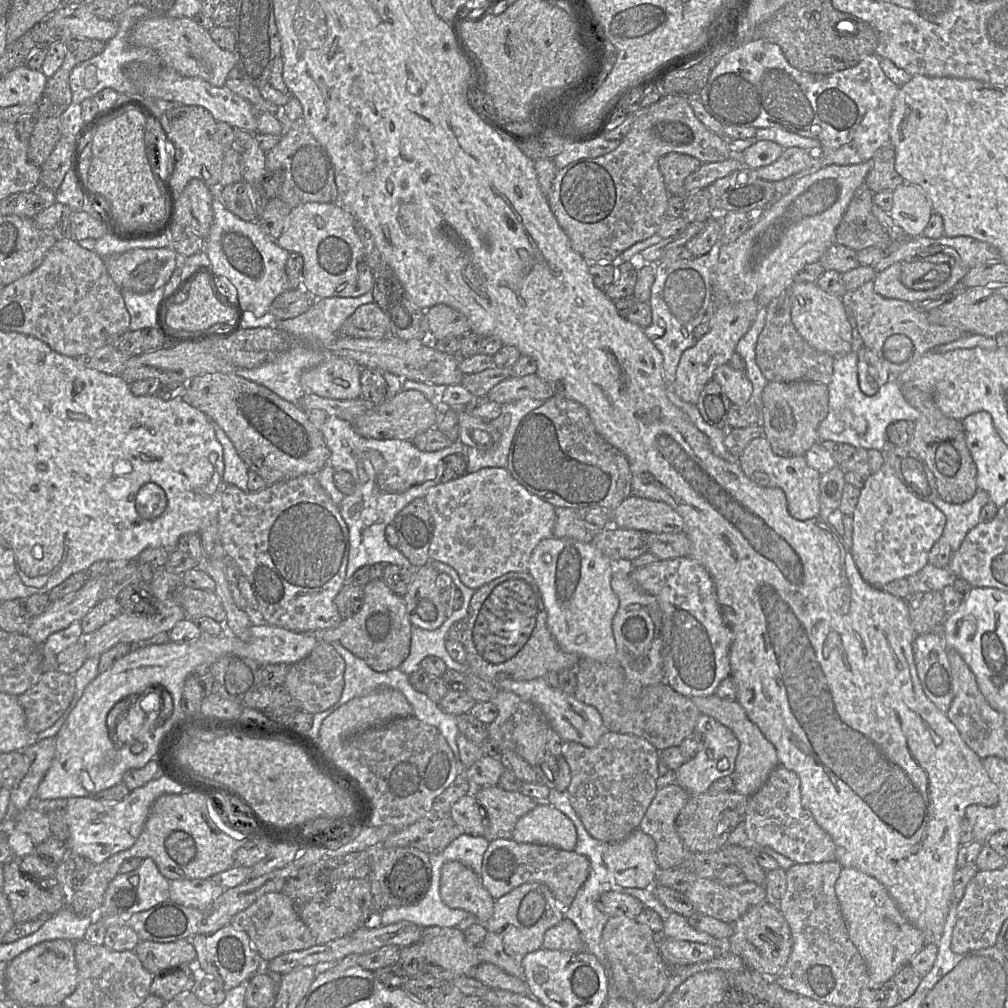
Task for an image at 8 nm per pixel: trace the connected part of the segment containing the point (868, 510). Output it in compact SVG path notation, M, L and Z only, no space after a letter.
M884 460L879 471L869 475L852 514L853 544L851 554L862 578L871 586L881 586L897 579L907 578L928 564L929 552L942 536L946 516L932 502L915 497L897 477L894 469Z

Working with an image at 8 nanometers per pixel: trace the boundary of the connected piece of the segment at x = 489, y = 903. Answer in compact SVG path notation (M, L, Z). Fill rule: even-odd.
M446 862L441 870L440 896L450 908L462 909L486 924L495 900L482 885L480 876L460 862Z

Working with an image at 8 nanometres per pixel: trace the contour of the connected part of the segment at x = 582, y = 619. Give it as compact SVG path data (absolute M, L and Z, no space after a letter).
M554 536L542 540L533 550L528 573L535 580L547 613L547 627L559 647L582 659L612 662L616 644L612 621L619 599L611 586L615 563L592 543Z

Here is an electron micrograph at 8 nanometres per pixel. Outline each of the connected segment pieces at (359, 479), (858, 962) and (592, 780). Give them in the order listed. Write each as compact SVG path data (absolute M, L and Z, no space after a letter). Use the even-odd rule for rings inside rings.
M328 416L322 425L321 432L330 451L329 463L317 474L317 479L322 488L327 492L334 504L338 505L339 512L349 530L350 552L346 569L347 581L354 573L364 566L374 564L392 564L402 568L413 568L409 560L396 547L392 547L386 541L385 529L392 524L396 515L411 501L416 498L425 498L431 486L441 483L442 459L451 454L465 454L466 445L460 441L451 446L434 452L419 450L410 440L399 439L372 439L359 435L353 425L335 416ZM338 470L348 471L356 482L356 489L351 495L342 494L334 483L334 473Z
M836 861L795 863L786 870L787 887L777 906L786 919L793 945L784 968L775 975L775 982L784 989L819 1002L839 1007L858 1006L863 987L870 981L864 959L849 937L835 892L835 883L842 866Z
M607 731L595 747L566 741L561 753L571 771L567 789L574 808L589 834L605 843L618 843L636 830L658 787L659 751L647 740Z

